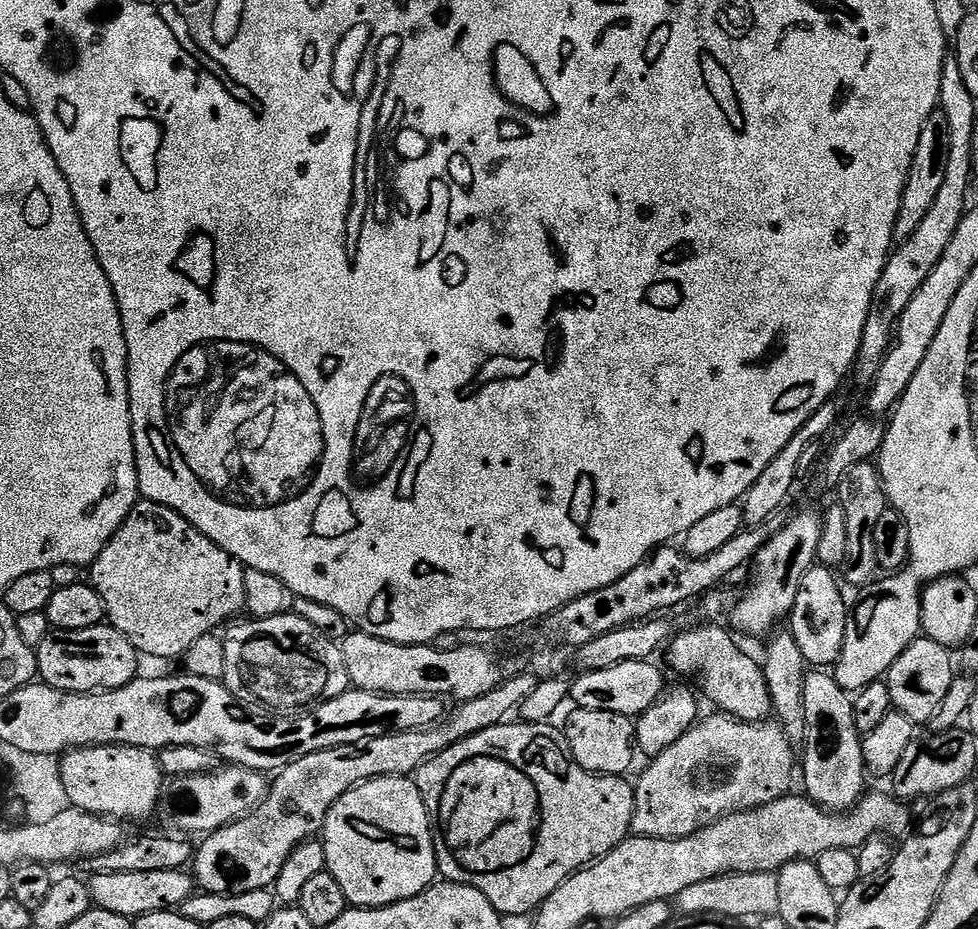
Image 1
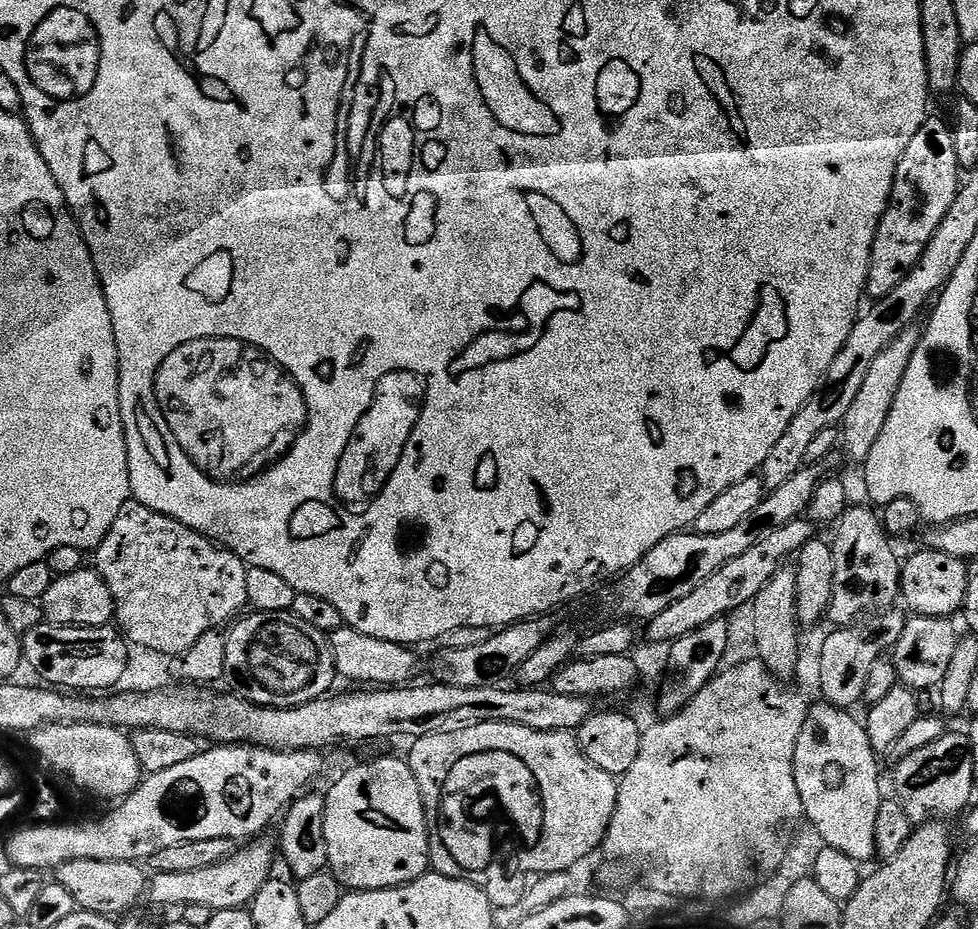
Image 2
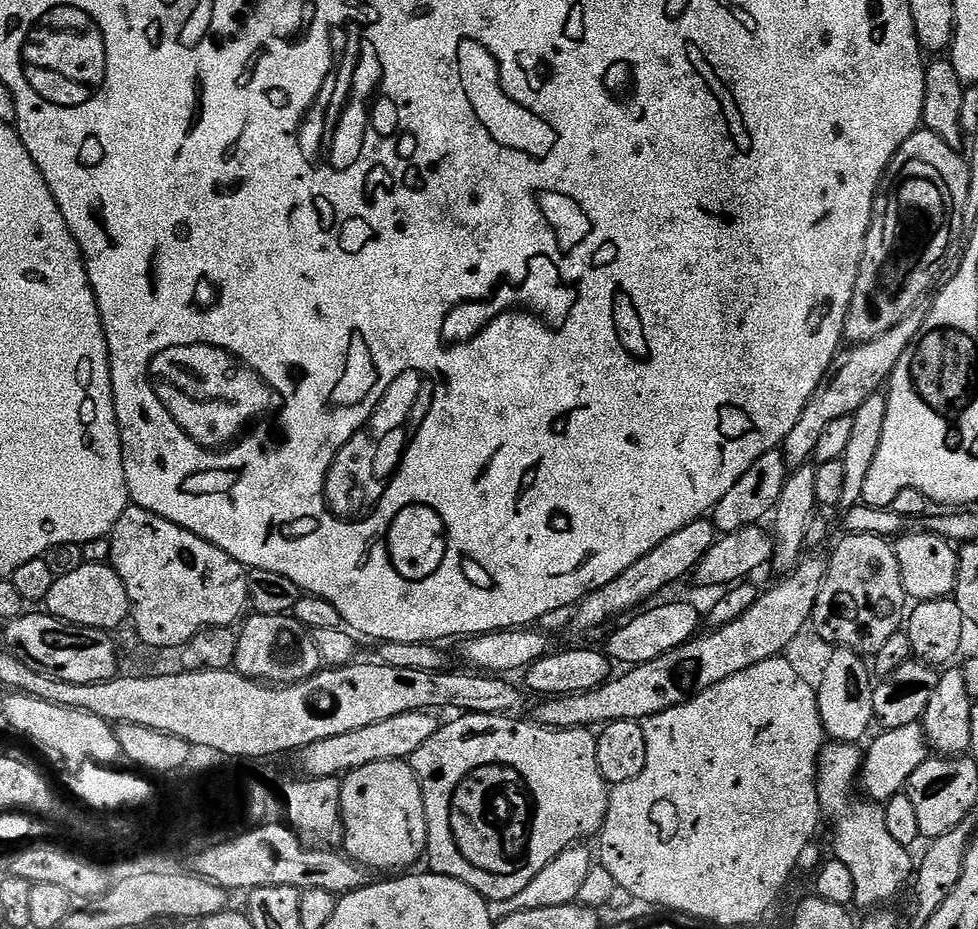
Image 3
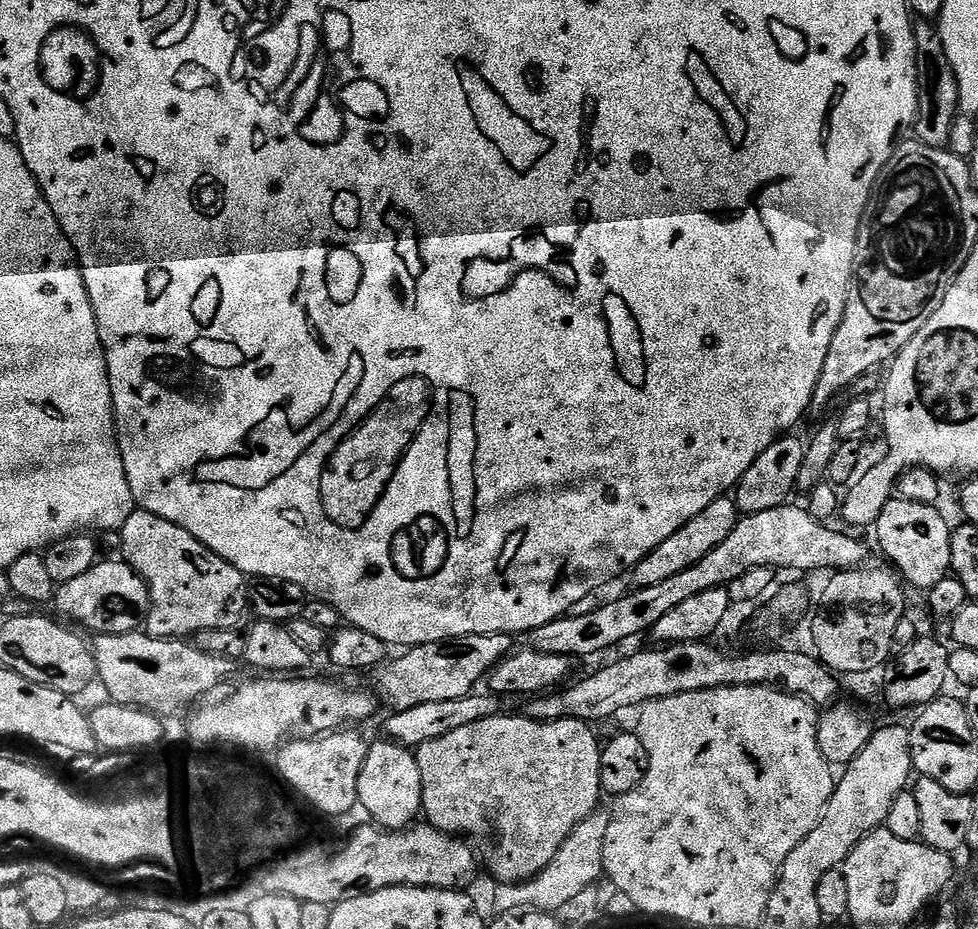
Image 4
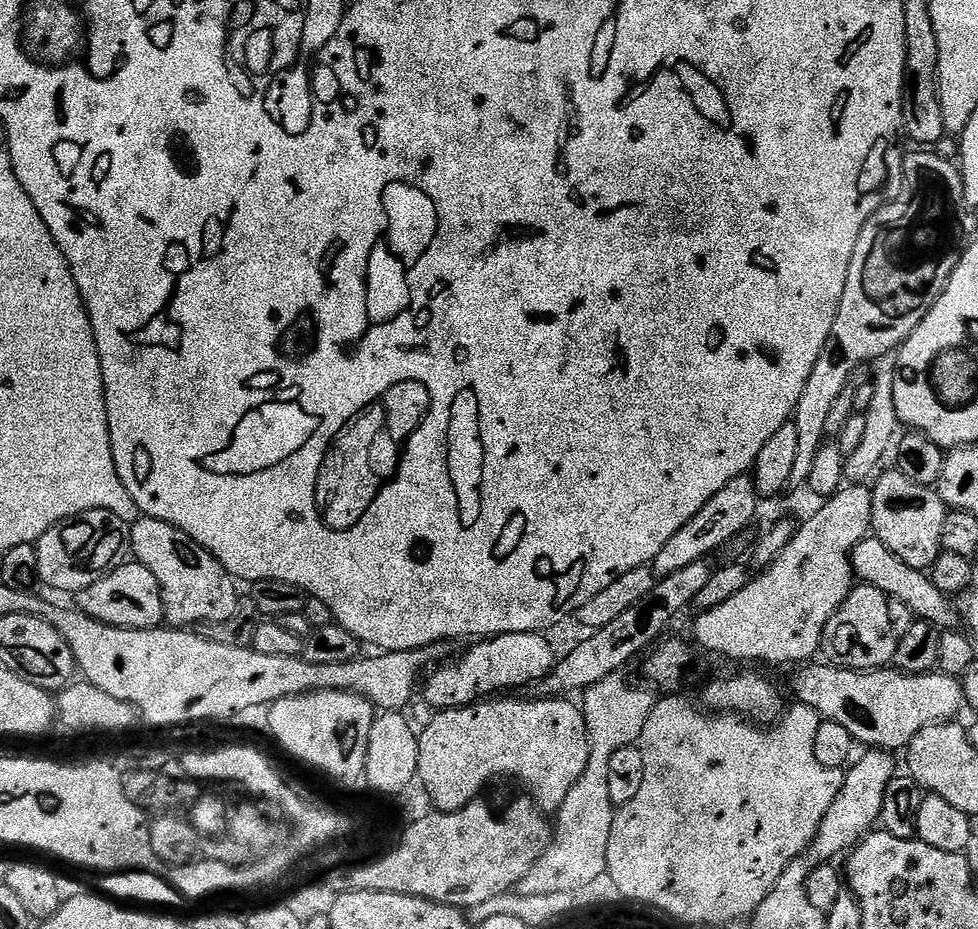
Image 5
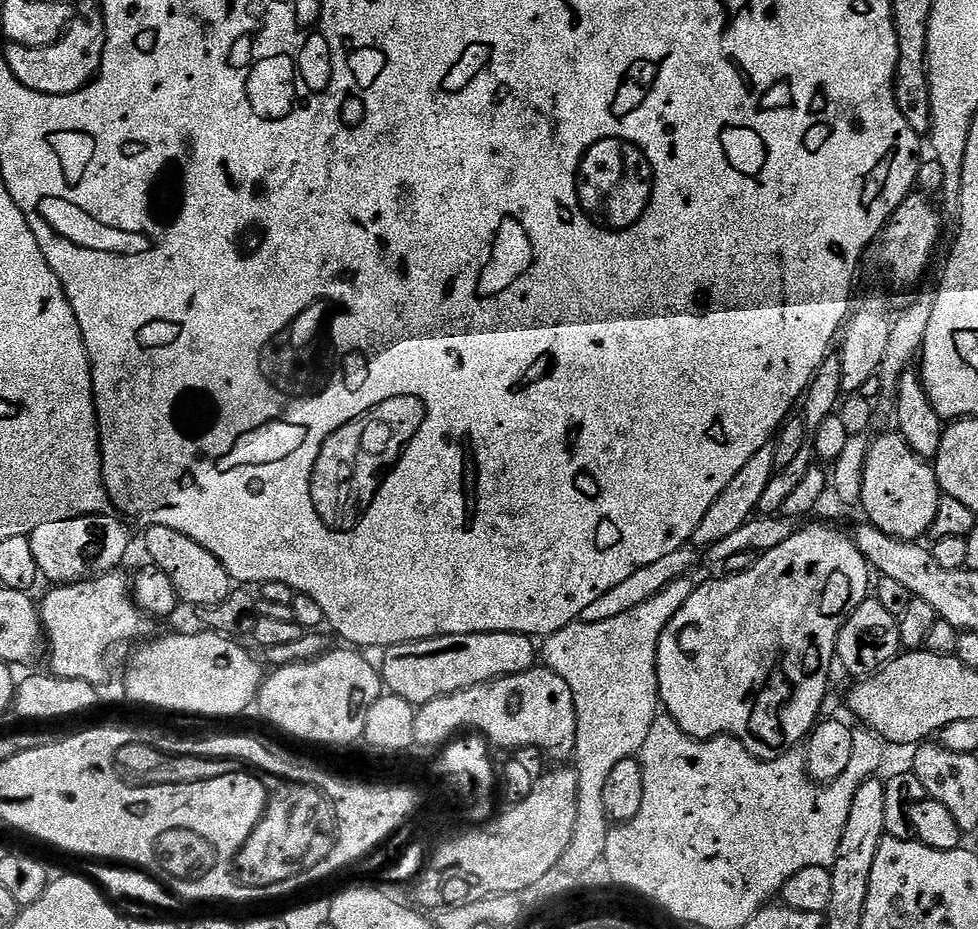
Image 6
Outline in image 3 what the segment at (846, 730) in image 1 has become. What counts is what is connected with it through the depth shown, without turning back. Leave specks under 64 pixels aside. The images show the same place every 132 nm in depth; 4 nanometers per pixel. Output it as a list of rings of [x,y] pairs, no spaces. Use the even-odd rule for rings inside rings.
[[[839,742],[825,743],[820,750],[820,760],[816,766],[816,790],[818,802],[825,821],[832,823],[832,836],[836,839],[835,859],[847,866],[854,878],[854,901],[861,904],[864,910],[872,910],[884,906],[887,900],[892,900],[900,891],[909,887],[914,876],[914,856],[907,848],[903,848],[894,838],[890,838],[890,830],[886,830],[886,814],[879,803],[869,802],[858,795],[858,777],[862,763],[862,752],[857,745],[841,744]]]

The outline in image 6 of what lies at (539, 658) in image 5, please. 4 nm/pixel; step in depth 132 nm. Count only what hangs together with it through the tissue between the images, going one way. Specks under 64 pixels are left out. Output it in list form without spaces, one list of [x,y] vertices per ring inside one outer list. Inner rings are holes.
[[[479,632],[457,636],[435,636],[409,644],[396,644],[383,653],[382,684],[391,695],[406,698],[413,706],[435,696],[449,696],[479,684],[529,672],[537,667],[538,648],[533,637],[520,632]]]

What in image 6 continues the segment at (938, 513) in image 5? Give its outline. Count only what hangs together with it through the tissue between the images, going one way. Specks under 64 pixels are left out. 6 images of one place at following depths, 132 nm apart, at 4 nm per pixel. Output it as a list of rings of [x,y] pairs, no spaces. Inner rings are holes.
[[[891,430],[885,436],[873,439],[868,445],[868,457],[866,458],[866,470],[862,478],[862,498],[859,507],[864,508],[867,523],[872,524],[878,530],[890,534],[899,540],[919,541],[920,536],[927,537],[932,531],[934,514],[938,514],[940,497],[942,495],[940,484],[936,481],[936,469],[925,457],[920,456],[906,442],[899,431]]]

